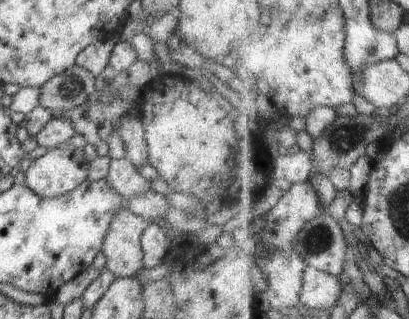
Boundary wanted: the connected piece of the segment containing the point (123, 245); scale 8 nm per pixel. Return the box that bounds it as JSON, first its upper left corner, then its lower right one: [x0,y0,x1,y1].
[102,202,151,278]

